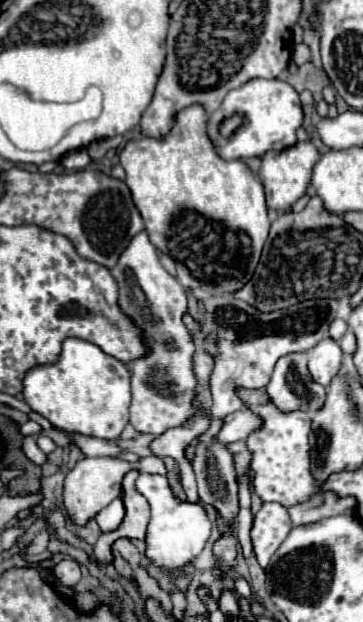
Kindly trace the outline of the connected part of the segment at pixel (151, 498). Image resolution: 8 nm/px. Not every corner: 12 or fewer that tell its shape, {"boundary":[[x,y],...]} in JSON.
{"boundary":[[139,474],[151,506],[145,556],[175,582],[209,540],[201,504]]}

